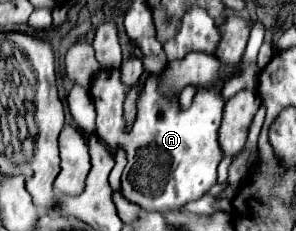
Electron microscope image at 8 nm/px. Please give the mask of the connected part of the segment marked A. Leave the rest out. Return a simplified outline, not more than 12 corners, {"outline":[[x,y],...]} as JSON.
{"outline":[[117,70],[91,84],[97,134],[123,144],[123,196],[175,212],[217,180],[223,80],[193,104],[145,82],[123,132]]}

